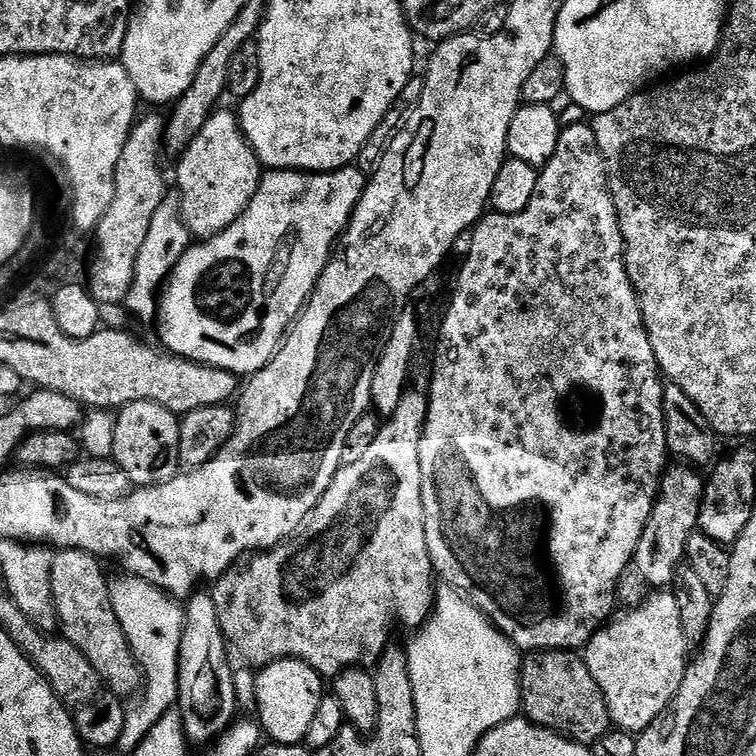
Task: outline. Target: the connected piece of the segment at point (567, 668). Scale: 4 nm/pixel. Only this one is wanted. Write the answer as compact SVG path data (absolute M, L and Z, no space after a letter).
M545 650L523 657L520 666L520 706L523 715L542 728L551 728L578 744L591 746L613 727L606 698L586 662L568 650Z

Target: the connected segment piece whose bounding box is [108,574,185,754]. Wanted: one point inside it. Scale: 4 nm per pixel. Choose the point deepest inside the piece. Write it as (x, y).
(153, 621)

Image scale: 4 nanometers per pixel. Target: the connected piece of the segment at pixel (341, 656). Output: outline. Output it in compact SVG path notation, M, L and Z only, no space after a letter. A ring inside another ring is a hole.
M427 375L418 376L402 402L398 402L395 414L387 417L370 450L358 462L336 471L334 482L322 494L322 502L314 506L299 532L274 548L255 553L245 568L229 568L211 585L210 595L218 610L222 634L245 665L259 670L275 660L305 660L321 677L335 678L347 668L375 665L390 646L388 639L395 620L419 630L431 616L438 584L426 546L420 461L420 435L428 413L430 380Z

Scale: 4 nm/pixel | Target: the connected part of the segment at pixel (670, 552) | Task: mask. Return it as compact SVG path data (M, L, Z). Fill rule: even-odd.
M675 466L669 467L665 471L663 479L660 480L660 492L656 496L656 505L654 510L650 514L650 518L646 522L646 530L642 530L642 538L638 538L638 550L632 556L632 564L634 568L644 568L644 575L641 576L640 580L642 581L645 576L648 578L643 582L644 584L648 583L649 580L652 580L652 583L649 584L648 588L652 590L664 590L669 587L676 579L676 573L680 571L682 565L686 560L686 542L690 542L690 534L694 531L697 531L698 525L700 523L700 503L704 497L704 486L706 483L705 477L703 475L699 476L697 469L692 466L680 466L684 468L675 468Z

